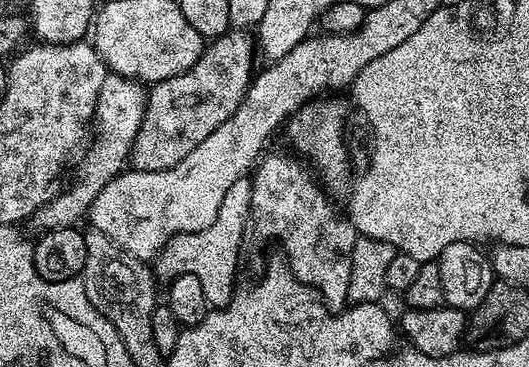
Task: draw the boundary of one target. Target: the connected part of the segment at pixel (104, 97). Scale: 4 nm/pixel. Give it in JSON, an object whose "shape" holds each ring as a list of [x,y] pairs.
{"shape":[[[112,73],[104,74],[101,93],[97,93],[95,98],[93,120],[94,130],[99,132],[96,133],[87,156],[79,163],[79,179],[73,180],[71,187],[65,188],[64,191],[62,188],[44,207],[35,211],[29,223],[30,226],[36,227],[36,232],[74,227],[82,224],[82,219],[84,222],[97,193],[101,193],[101,189],[105,189],[105,185],[109,185],[109,181],[117,178],[124,170],[146,108],[147,97],[142,82]]]}

